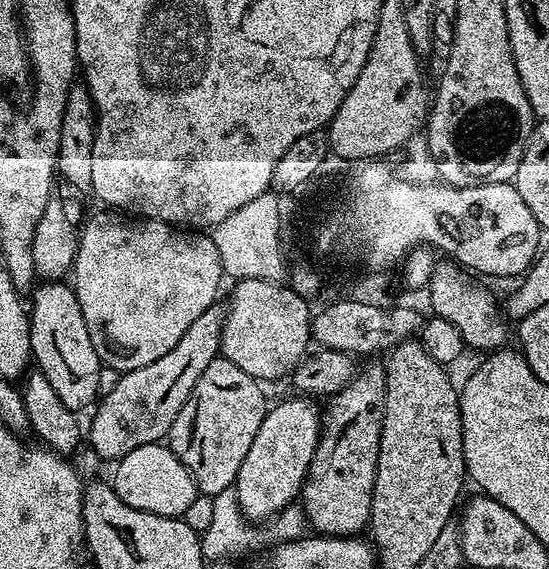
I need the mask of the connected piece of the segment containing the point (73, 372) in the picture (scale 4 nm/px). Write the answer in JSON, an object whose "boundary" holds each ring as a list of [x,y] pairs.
{"boundary":[[[43,282],[40,285],[39,289],[36,287],[30,293],[31,300],[29,296],[31,354],[34,363],[38,371],[49,378],[49,386],[53,386],[57,398],[61,398],[69,410],[78,413],[82,408],[90,409],[101,392],[101,361],[97,350],[93,350],[93,338],[89,338],[89,326],[85,326],[85,314],[81,314],[75,289],[67,282]]]}

